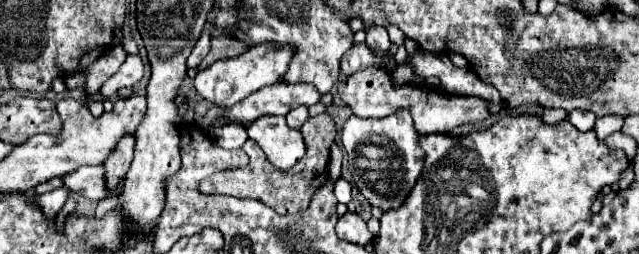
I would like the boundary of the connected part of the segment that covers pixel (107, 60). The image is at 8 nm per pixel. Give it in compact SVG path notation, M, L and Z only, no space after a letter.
M114 46L114 48L108 48L92 66L88 66L88 70L84 70L86 94L94 96L100 90L100 86L112 74L116 74L116 70L120 68L120 62L124 62L124 58L126 58L126 52L122 50L122 46Z

